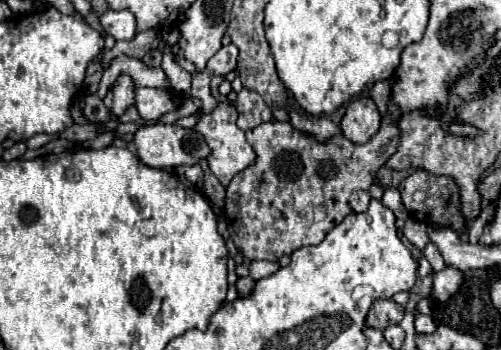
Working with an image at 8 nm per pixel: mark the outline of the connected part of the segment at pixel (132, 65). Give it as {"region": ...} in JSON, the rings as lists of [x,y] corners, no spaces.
{"region":[[[118,56],[118,58],[114,58],[108,64],[108,68],[103,72],[97,92],[99,98],[103,99],[106,96],[120,72],[128,74],[138,88],[140,86],[154,86],[154,88],[166,88],[166,86],[170,86],[170,82],[168,82],[168,78],[166,78],[166,74],[164,74],[162,68],[148,68],[138,58]]]}

